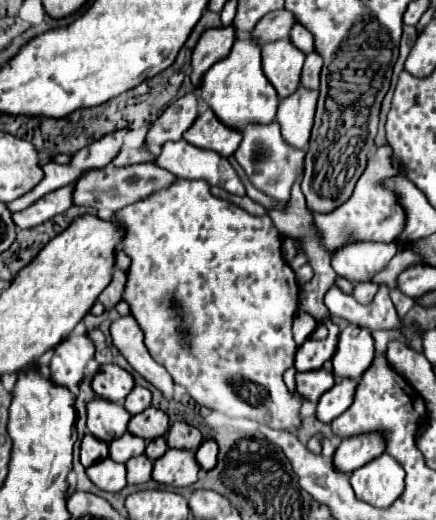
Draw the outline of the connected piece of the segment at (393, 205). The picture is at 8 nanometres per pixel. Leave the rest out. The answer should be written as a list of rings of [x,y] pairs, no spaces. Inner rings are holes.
[[[380,146],[372,158],[372,162],[368,162],[364,174],[358,179],[348,202],[344,202],[342,206],[338,206],[338,210],[334,210],[330,214],[314,214],[314,224],[322,232],[324,244],[330,252],[350,240],[392,242],[400,236],[402,226],[404,226],[404,210],[398,206],[394,192],[384,190],[380,186],[380,180],[384,180],[388,176],[396,176],[396,174],[398,174],[398,162],[392,158],[392,148]],[[394,218],[398,218],[398,222]]]

